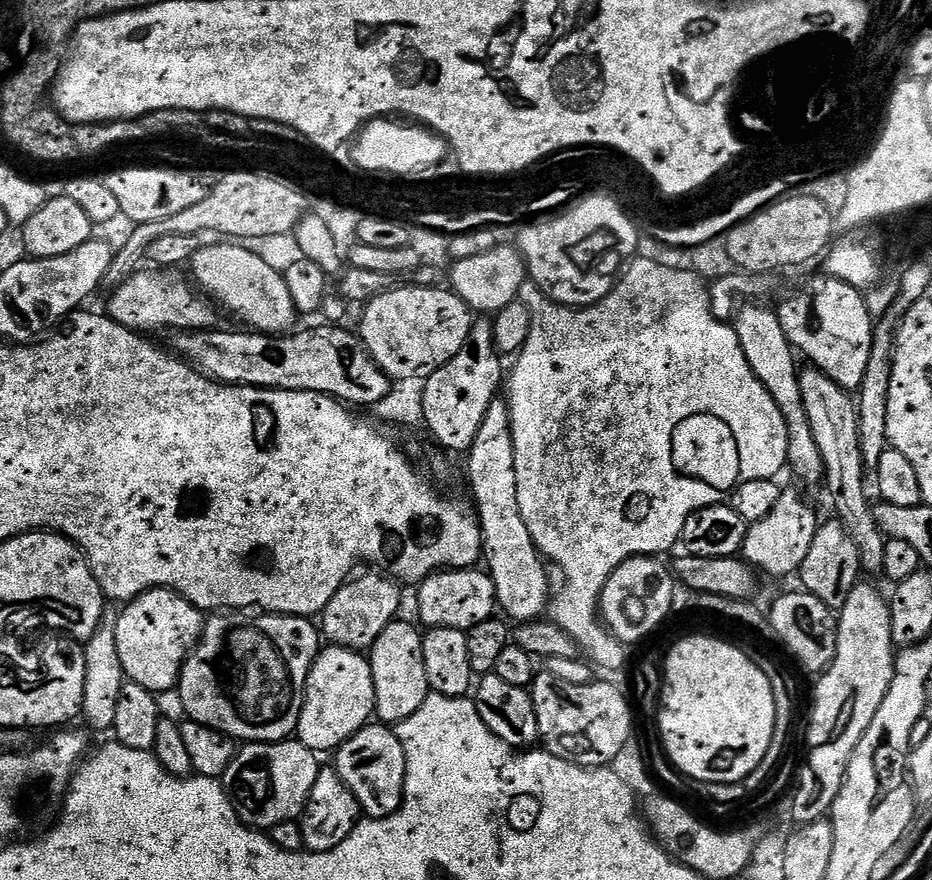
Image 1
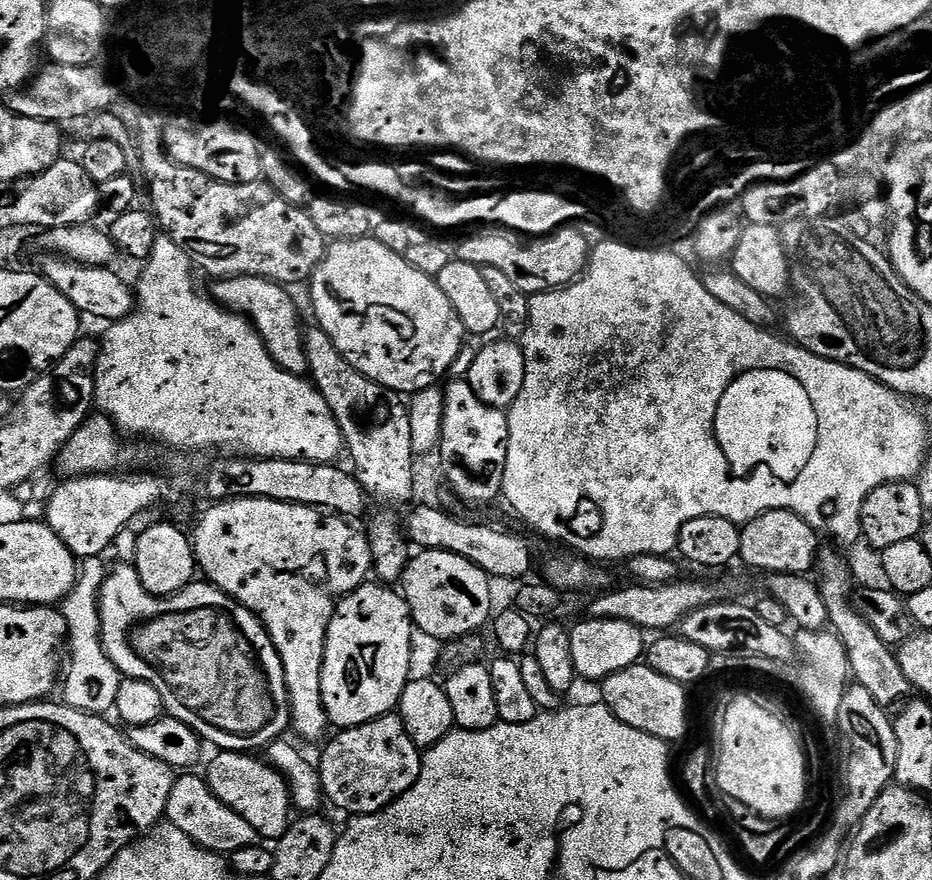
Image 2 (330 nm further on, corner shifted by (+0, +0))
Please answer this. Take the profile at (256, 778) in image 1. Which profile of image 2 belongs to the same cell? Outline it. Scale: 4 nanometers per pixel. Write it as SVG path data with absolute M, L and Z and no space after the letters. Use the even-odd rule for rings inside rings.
M223 750L215 754L217 756L209 762L208 772L206 771L208 789L219 800L226 802L230 810L242 814L242 818L246 818L246 822L250 822L250 826L256 831L257 837L269 840L268 842L282 839L294 816L292 794L284 775L261 757L260 761L256 754Z

